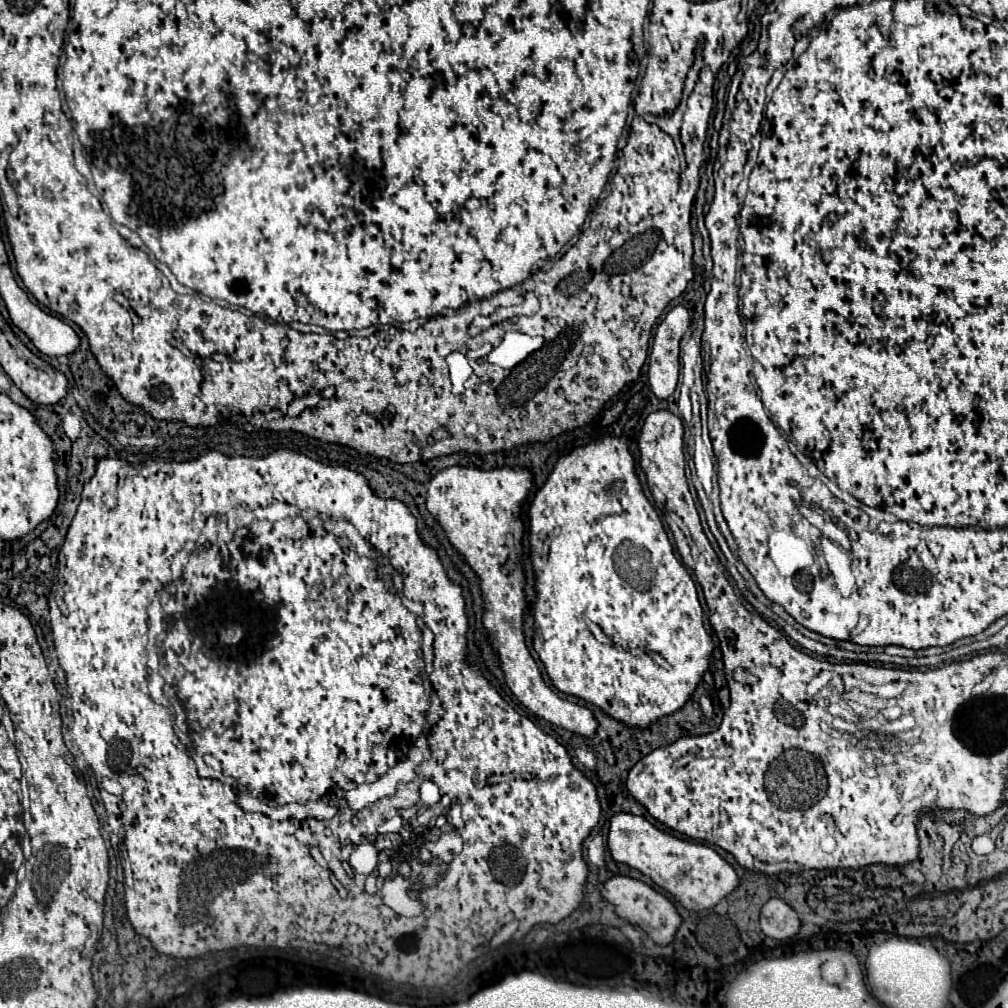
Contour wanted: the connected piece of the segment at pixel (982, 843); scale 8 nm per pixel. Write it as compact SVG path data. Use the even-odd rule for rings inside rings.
M989 835L975 837L971 847L973 847L973 851L975 851L977 855L989 855L989 853L993 853L993 851L995 851L995 843L993 843L993 839L991 839Z

